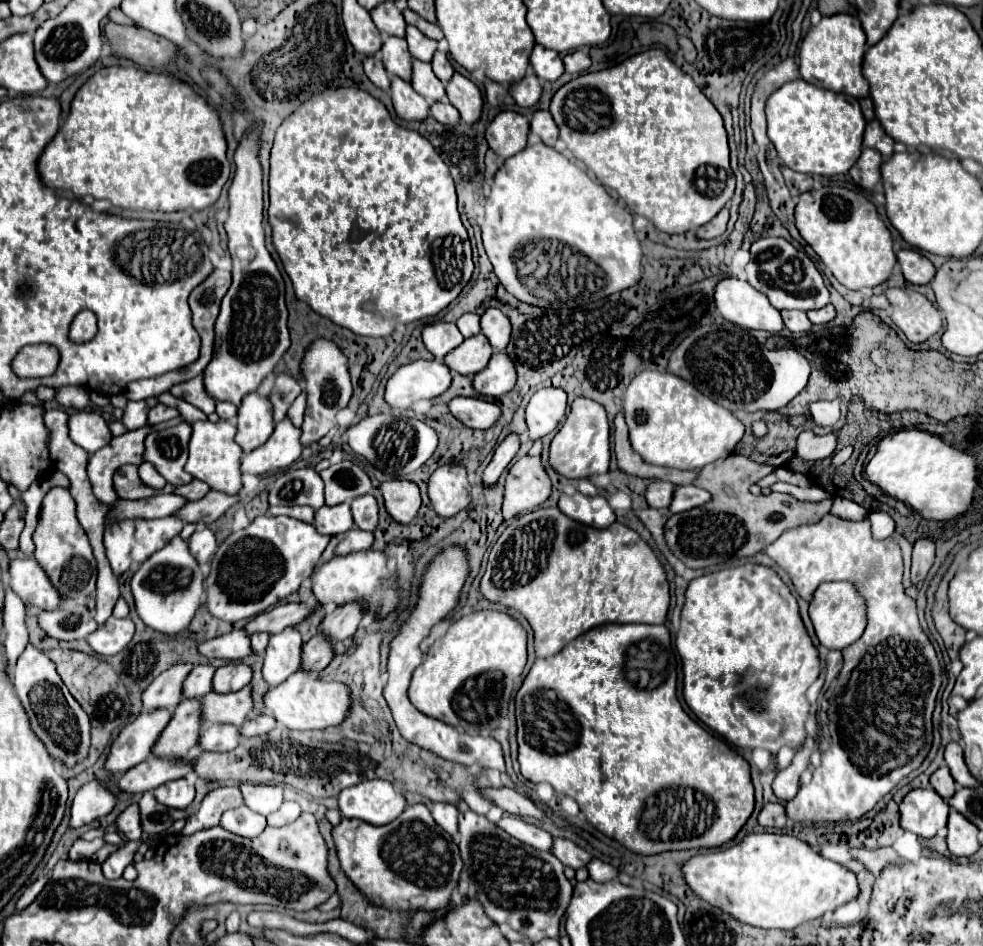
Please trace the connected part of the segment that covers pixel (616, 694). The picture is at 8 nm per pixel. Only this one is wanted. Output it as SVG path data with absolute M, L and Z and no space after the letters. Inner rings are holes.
M600 625L574 641L570 641L554 657L536 659L528 677L524 679L520 691L516 693L516 721L518 721L518 761L520 773L532 783L550 783L556 793L572 797L586 819L610 839L616 839L624 847L640 855L656 855L672 849L698 849L698 847L720 847L736 837L754 811L754 785L750 779L750 765L740 757L728 743L710 735L706 729L698 727L676 697L676 657L666 625Z

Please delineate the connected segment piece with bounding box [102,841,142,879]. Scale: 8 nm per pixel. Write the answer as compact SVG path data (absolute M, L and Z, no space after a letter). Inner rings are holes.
M128 841L124 847L120 847L116 853L112 853L104 863L102 863L102 873L106 879L120 879L122 871L132 863L134 853L138 851L138 847L142 845L142 841Z

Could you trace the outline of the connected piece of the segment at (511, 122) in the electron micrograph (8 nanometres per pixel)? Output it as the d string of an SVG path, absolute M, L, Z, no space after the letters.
M514 111L498 113L486 129L486 141L490 149L508 159L526 147L528 119Z

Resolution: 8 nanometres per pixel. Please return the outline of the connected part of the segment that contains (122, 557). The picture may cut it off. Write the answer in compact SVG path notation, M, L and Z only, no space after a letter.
M166 517L166 519L124 519L124 523L104 523L104 547L106 547L106 557L110 561L110 567L116 575L122 575L124 571L130 569L130 565L144 563L154 551L162 549L174 535L178 535L184 527L184 523L178 517Z

